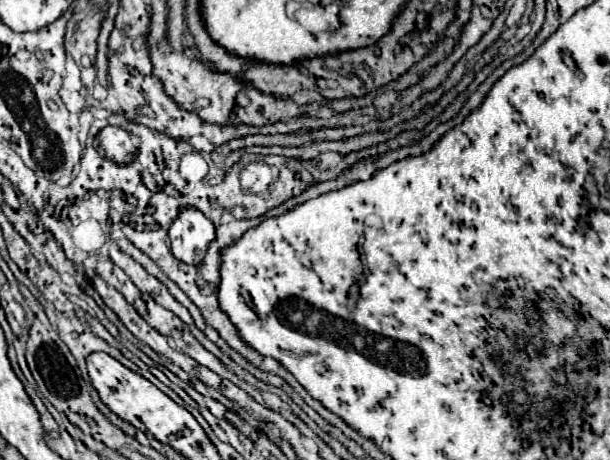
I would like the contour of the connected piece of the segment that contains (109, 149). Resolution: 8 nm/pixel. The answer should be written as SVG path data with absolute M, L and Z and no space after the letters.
M111 126L103 128L99 132L99 140L101 140L101 146L105 148L107 158L119 164L129 162L135 154L135 144L131 142L131 136L121 128L111 128Z

